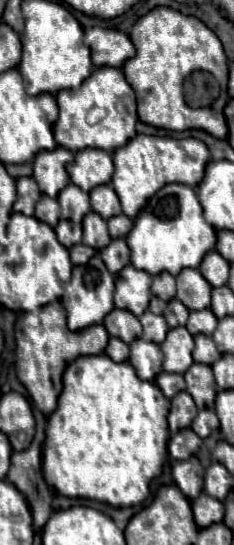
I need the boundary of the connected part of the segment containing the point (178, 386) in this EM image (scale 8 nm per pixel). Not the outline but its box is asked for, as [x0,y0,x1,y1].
[155,371,185,399]

